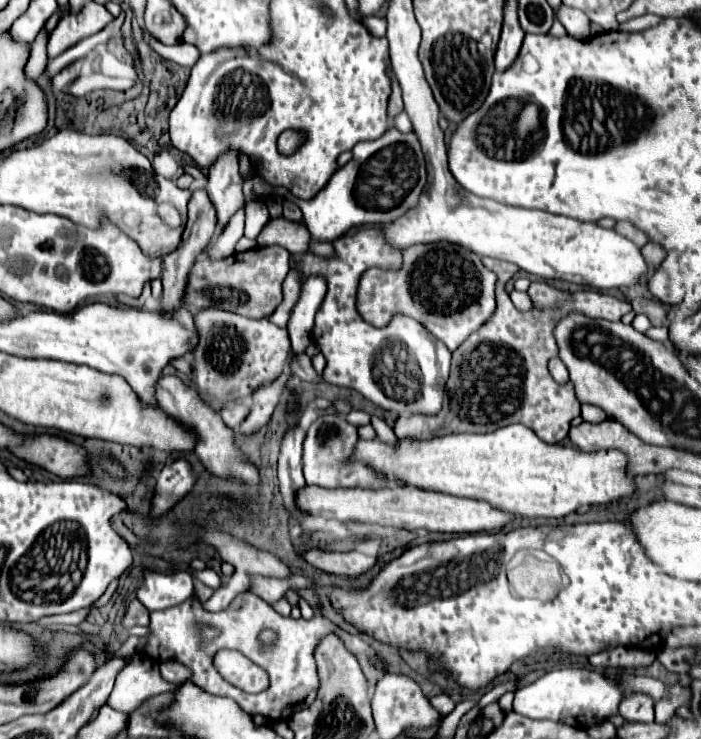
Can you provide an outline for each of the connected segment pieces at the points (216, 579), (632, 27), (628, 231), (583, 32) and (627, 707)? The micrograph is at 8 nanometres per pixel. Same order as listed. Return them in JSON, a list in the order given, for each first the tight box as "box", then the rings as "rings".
[{"box":[191,569,221,590],"rings":[[[203,569],[203,571],[191,571],[193,577],[201,579],[201,582],[208,587],[217,590],[221,584],[221,577],[213,569]]]},{"box":[621,15,661,31],"rings":[[[641,15],[641,17],[635,17],[635,19],[627,21],[625,25],[621,25],[621,31],[641,31],[641,29],[657,25],[657,21],[661,21],[657,15]]]},{"box":[613,221,647,247],"rings":[[[619,221],[619,223],[615,223],[615,227],[613,227],[619,235],[623,235],[623,237],[627,237],[629,241],[633,241],[637,247],[643,247],[645,243],[647,243],[647,237],[645,237],[645,233],[641,233],[639,229],[635,229],[633,225],[629,225],[629,223],[625,223],[625,221]]]},{"box":[555,5,589,37],"rings":[[[561,5],[555,13],[557,13],[557,19],[567,29],[569,35],[589,37],[589,19],[585,17],[585,13],[581,13],[579,9],[567,7],[567,5]]]},{"box":[619,692,653,723],"rings":[[[641,692],[627,693],[619,703],[619,715],[625,721],[639,721],[639,723],[653,723],[653,697]]]}]

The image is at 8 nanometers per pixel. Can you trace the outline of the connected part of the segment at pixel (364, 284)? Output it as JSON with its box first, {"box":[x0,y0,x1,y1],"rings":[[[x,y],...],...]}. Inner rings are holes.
{"box":[357,243,495,351],"rings":[[[437,243],[437,245],[415,245],[415,249],[403,251],[403,267],[401,271],[383,271],[383,269],[367,269],[359,279],[357,293],[357,309],[359,315],[375,325],[385,327],[393,313],[405,313],[417,319],[431,335],[445,343],[449,351],[455,351],[469,333],[481,327],[495,309],[495,273],[481,265],[481,259],[469,249],[461,249],[459,245]]]}

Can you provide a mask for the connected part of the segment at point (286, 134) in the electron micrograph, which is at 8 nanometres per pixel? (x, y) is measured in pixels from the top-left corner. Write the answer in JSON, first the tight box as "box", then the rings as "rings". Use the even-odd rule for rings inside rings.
{"box":[277,131,305,155],"rings":[[[283,131],[279,135],[279,141],[277,141],[277,149],[281,155],[293,155],[301,143],[305,141],[305,133],[297,133],[297,131]]]}

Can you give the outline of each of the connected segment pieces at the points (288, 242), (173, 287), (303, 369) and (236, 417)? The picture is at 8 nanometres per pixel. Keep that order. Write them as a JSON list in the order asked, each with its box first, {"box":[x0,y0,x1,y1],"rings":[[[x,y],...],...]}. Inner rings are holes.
[{"box":[257,217,311,255],"rings":[[[283,217],[271,219],[257,237],[259,247],[283,245],[285,249],[289,249],[295,255],[307,251],[309,241],[311,241],[311,235],[301,223],[293,223],[293,221],[287,221]]]},{"box":[161,189,217,311],"rings":[[[197,189],[193,191],[191,199],[189,199],[189,221],[181,239],[181,245],[177,247],[177,251],[173,251],[169,257],[163,257],[165,263],[165,275],[163,275],[163,301],[161,301],[161,309],[163,311],[173,311],[177,307],[181,307],[181,295],[185,289],[185,281],[187,281],[187,273],[193,267],[195,259],[201,255],[201,251],[209,245],[211,237],[215,235],[215,227],[217,227],[217,213],[215,207],[207,195],[205,189]]]},{"box":[290,353,321,381],"rings":[[[297,353],[290,359],[290,369],[295,377],[299,377],[301,381],[321,381],[321,375],[315,373],[311,359],[307,357],[307,353]]]},{"box":[219,401,249,427],"rings":[[[243,401],[241,403],[231,403],[231,405],[225,405],[219,413],[221,413],[221,417],[223,417],[223,421],[225,421],[227,427],[235,427],[249,413],[249,405],[243,403]]]}]

